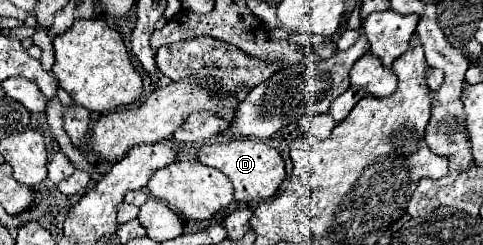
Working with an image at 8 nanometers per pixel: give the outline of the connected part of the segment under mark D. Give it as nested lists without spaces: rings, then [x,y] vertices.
[[[234,139],[234,141],[202,145],[198,151],[198,161],[202,165],[220,169],[234,185],[234,199],[244,201],[244,203],[270,199],[286,177],[282,155],[274,147],[270,147],[258,139]]]

